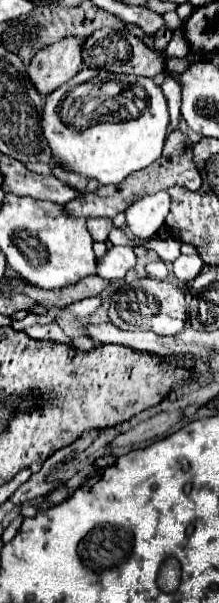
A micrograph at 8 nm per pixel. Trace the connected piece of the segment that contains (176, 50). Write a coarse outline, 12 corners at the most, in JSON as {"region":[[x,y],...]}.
{"region":[[176,30],[166,56],[186,58],[190,45],[182,30]]}

